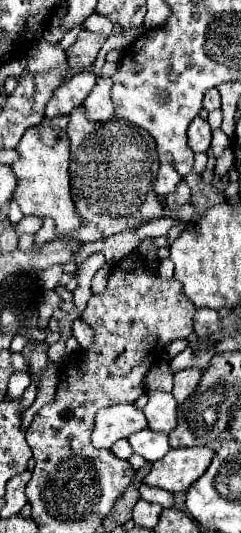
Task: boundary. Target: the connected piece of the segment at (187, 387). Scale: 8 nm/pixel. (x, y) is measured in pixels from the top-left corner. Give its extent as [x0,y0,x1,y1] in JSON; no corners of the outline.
[171,369,201,405]

